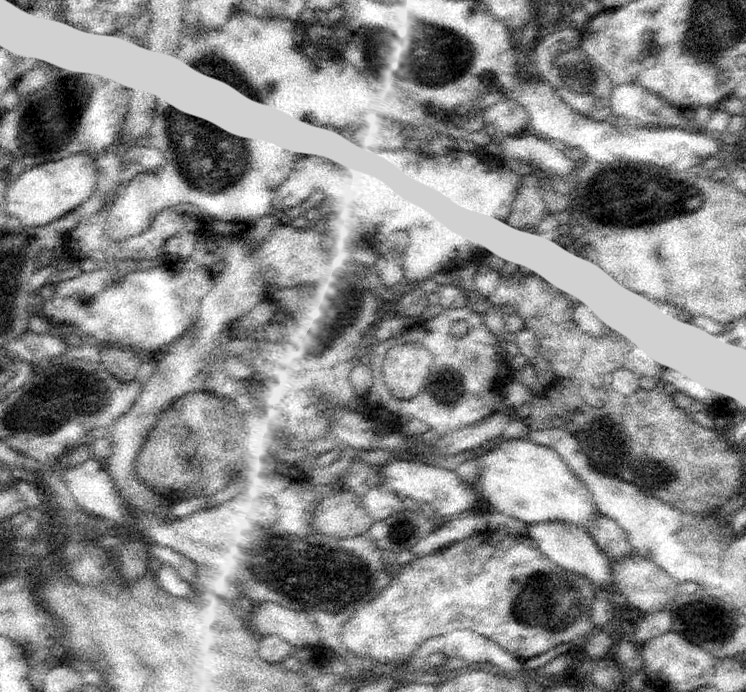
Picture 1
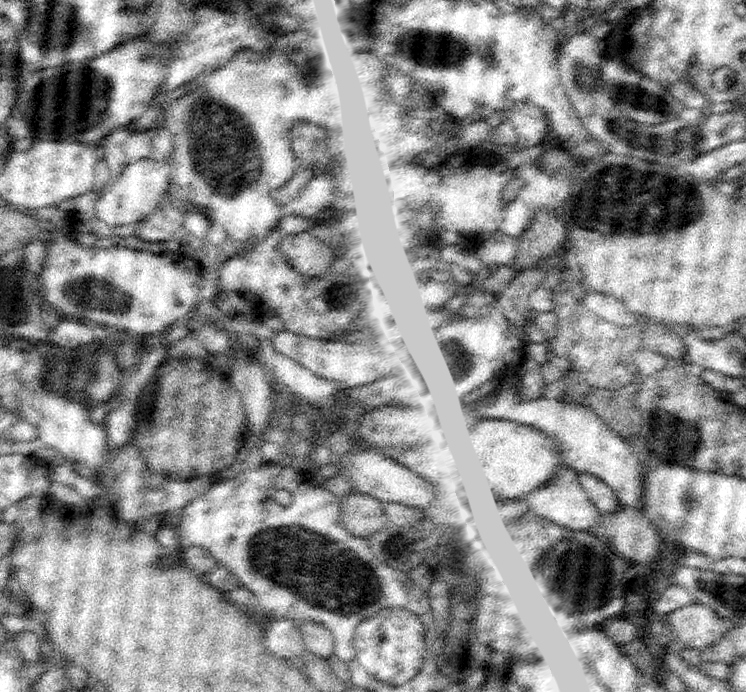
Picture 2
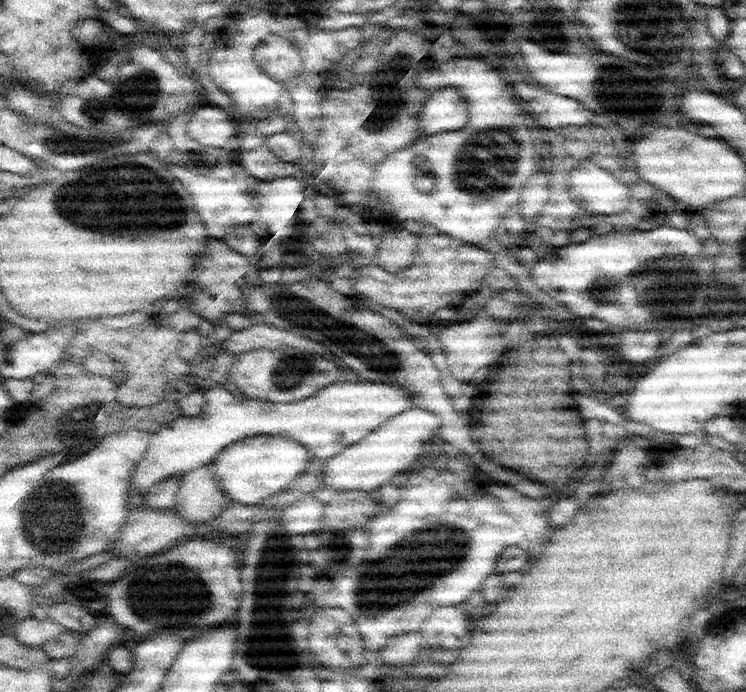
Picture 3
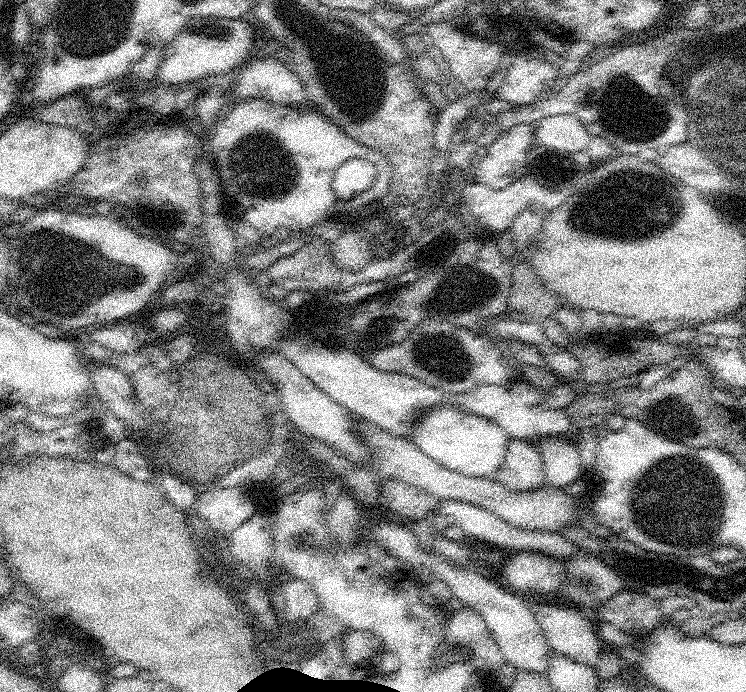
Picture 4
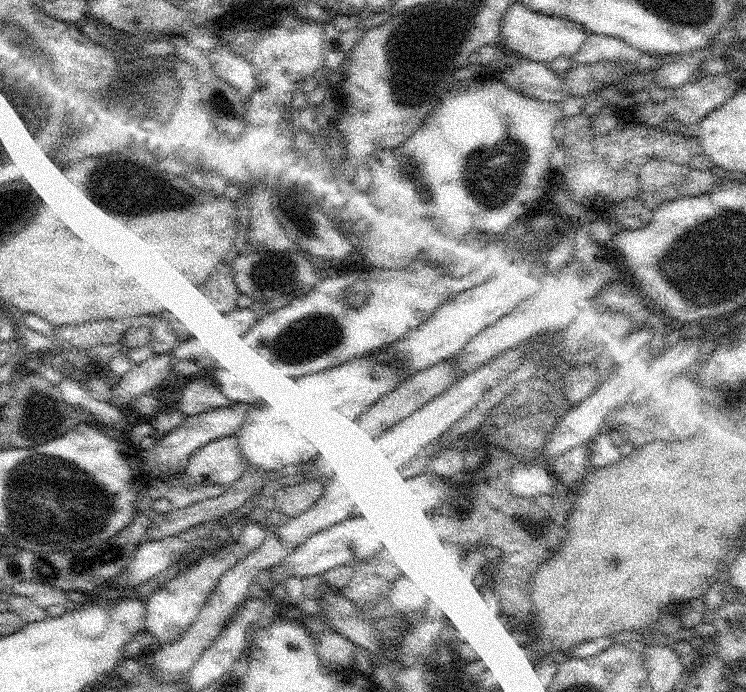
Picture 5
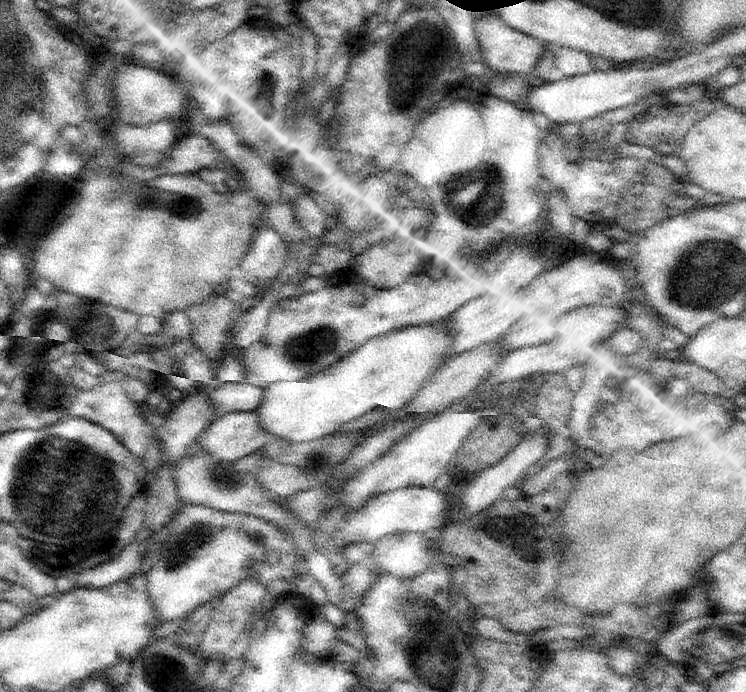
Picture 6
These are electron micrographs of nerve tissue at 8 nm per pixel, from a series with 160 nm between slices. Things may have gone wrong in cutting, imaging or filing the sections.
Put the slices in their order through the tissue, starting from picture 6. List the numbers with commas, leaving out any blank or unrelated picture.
6, 5, 4, 3, 2, 1

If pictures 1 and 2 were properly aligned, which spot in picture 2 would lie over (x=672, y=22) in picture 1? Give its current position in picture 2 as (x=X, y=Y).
(x=674, y=29)

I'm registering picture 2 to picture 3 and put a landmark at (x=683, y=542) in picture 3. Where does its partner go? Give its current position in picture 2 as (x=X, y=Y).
(x=40, y=548)

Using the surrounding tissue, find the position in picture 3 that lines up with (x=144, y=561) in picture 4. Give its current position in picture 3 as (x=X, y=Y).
(x=593, y=570)

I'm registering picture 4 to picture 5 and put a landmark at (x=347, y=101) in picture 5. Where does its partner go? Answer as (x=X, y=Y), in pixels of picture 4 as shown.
(x=423, y=113)

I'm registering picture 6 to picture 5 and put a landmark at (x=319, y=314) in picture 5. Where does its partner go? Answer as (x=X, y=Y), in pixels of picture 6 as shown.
(x=321, y=325)

